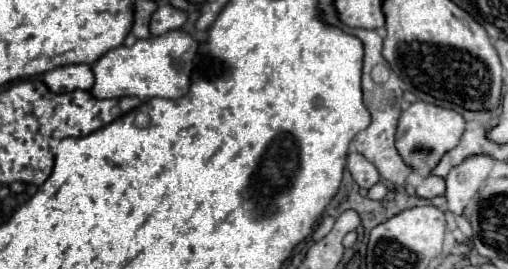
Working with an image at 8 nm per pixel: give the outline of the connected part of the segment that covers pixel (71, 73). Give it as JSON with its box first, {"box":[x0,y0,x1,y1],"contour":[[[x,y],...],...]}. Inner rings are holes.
{"box":[42,65,94,93],"contour":[[[90,65],[56,67],[54,71],[44,73],[42,81],[54,93],[66,93],[66,91],[74,91],[74,89],[88,91],[94,85],[94,77],[92,77],[92,71],[90,71]]]}

